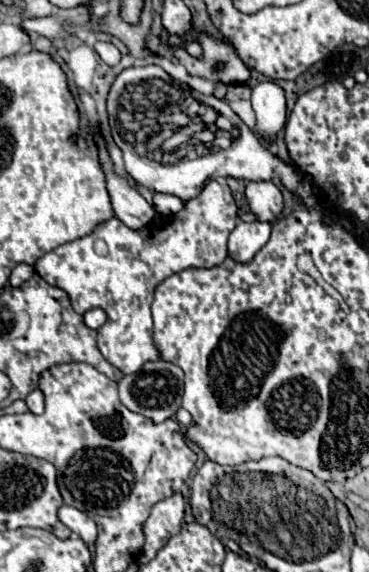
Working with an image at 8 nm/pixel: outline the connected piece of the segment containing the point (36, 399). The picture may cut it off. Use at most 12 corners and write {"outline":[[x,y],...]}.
{"outline":[[34,389],[26,397],[26,405],[34,414],[44,411],[44,395]]}

